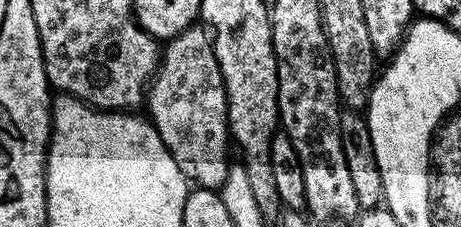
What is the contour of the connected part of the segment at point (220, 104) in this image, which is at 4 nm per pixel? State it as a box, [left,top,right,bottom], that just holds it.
[146,27,230,190]

